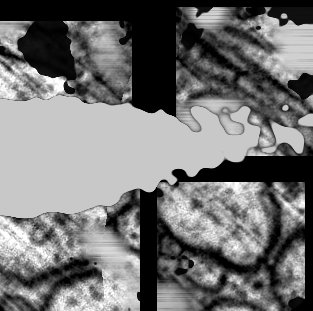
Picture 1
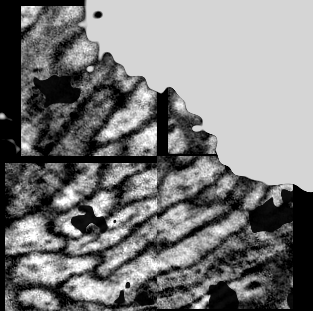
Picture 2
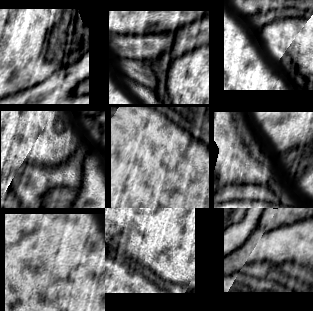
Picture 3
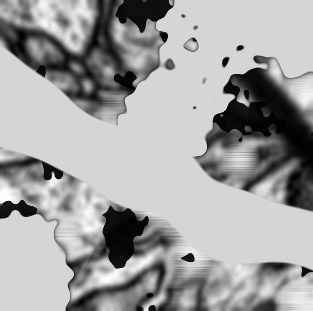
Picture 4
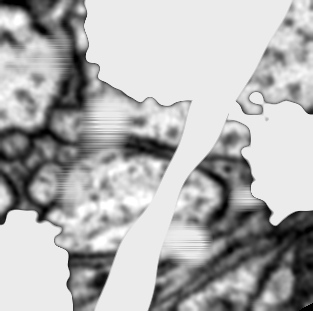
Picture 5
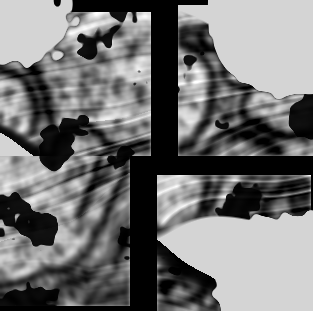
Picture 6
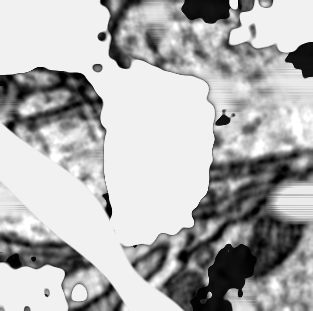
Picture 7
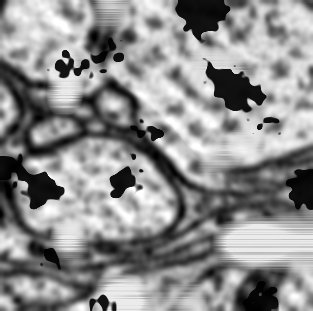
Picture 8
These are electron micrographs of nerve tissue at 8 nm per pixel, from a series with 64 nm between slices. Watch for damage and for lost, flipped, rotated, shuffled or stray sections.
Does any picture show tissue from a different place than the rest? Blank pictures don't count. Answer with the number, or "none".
2

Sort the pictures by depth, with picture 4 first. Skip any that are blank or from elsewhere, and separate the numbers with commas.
4, 7, 3, 8, 6, 1, 5

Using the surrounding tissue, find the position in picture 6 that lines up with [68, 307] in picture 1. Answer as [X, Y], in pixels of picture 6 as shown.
[10, 85]

